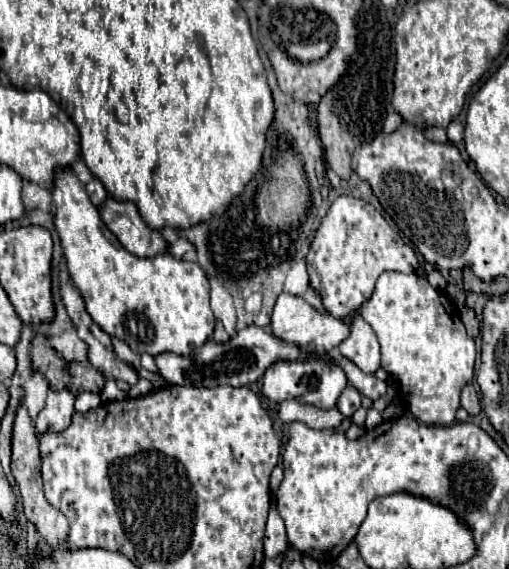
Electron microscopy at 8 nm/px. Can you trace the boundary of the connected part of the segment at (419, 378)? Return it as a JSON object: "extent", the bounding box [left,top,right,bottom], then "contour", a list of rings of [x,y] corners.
{"extent":[360,271,476,425],"contour":[[[386,271],[378,277],[372,297],[360,307],[362,317],[372,325],[382,345],[382,369],[398,383],[398,395],[404,407],[426,425],[450,425],[460,407],[460,391],[472,383],[476,345],[468,337],[452,301],[442,291],[436,291],[424,275]]]}

